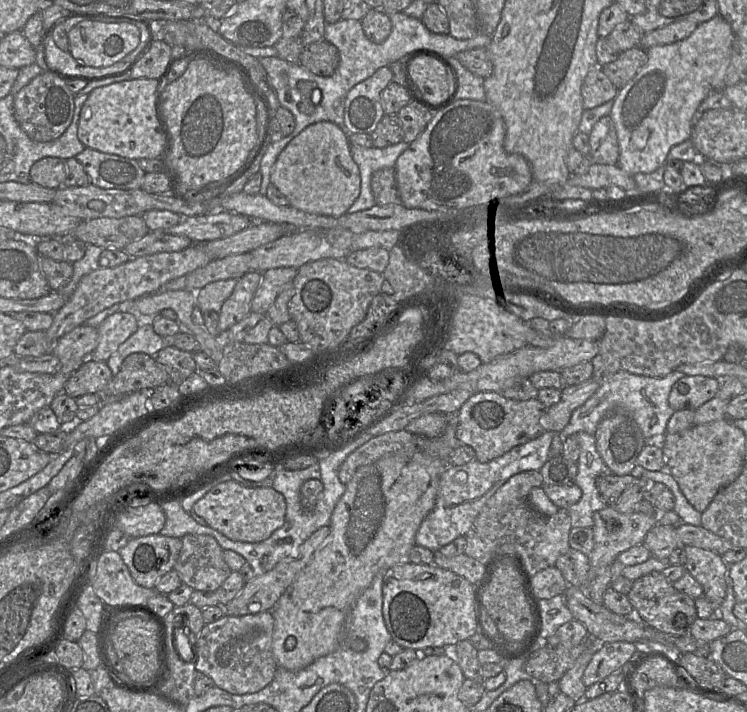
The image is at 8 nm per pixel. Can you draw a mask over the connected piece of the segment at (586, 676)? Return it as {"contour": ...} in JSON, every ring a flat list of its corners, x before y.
{"contour":[[631,642,600,643,599,649,583,673,583,684,587,687,604,679,615,670,621,669,641,647]]}

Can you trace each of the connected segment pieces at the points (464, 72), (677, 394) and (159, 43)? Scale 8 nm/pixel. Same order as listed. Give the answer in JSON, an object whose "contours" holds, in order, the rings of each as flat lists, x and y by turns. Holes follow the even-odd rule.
{"contours":[[[404,12,389,13,392,24,392,31,388,38,380,44,374,43,365,35,362,23,355,19,341,19,332,24,325,25,324,39,335,45,339,51,340,61,337,69,331,76,323,77,316,75,298,63,291,63,278,56,260,58,260,63,265,68,269,77,271,89,267,92,267,97,273,111,281,106,287,108,295,117,296,126,294,131,284,136,281,140,272,142,260,163,262,174,262,184,260,193,266,195,268,187,271,185,271,174,280,153,287,144,302,132,306,127,321,121,330,121,337,124,349,137,350,133,344,122,344,103,348,92,358,83,371,77,379,68,389,66,395,61,403,61,411,53,430,49,448,57,449,62,455,68,459,87,456,93,456,100,471,99,486,101,486,91,484,78,479,77,464,67,456,55,459,52,475,48,488,47,492,36,480,32,471,39,460,40,449,34,437,34,429,31,420,19,410,17],[301,81,311,81,316,85,313,98,305,97,298,88]],[[684,376,673,386,668,402,674,411,696,410,712,399,719,390,719,381,707,376]],[[155,38,148,53,131,71,132,79,160,80,176,61,177,56,173,56,172,47,162,39]]]}

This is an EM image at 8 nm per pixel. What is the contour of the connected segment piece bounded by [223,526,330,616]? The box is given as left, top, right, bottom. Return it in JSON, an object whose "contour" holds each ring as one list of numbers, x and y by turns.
{"contour":[[329,526,319,528,299,546,296,557,286,557,277,563,272,570,261,576,254,577,252,580,246,582,239,594,229,603,223,606,225,614,230,616,245,616,272,610,281,595,284,593,287,587,291,585,299,572,311,561,315,552,325,542,329,534]]}

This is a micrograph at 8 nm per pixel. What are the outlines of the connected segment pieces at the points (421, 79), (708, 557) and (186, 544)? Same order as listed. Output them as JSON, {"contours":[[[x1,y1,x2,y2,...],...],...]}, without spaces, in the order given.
{"contours":[[[419,56,409,65,409,74,422,96,435,106,447,102,451,96,451,78,446,67,437,59]],[[685,546,686,571,694,577,703,588,703,596,718,608,726,596,726,576,729,565,722,556,703,548]],[[187,534,181,538,182,548,174,569,183,584,193,590,215,592,232,572,223,558,223,549,210,535]]]}

